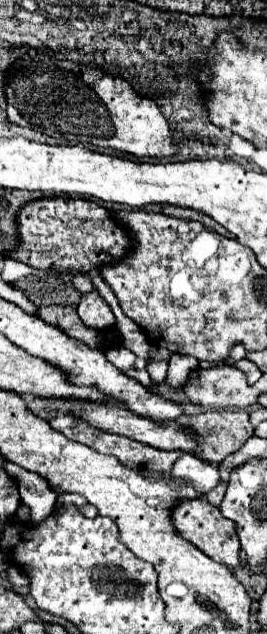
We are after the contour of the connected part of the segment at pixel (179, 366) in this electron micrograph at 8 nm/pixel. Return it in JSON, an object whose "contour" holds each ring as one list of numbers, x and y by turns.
{"contour":[[174,353,168,361,168,375,166,375,166,383,170,387,182,389,184,381,188,379,188,373,192,373,192,369,196,369,200,363,194,357,186,357,186,355,178,355]]}

